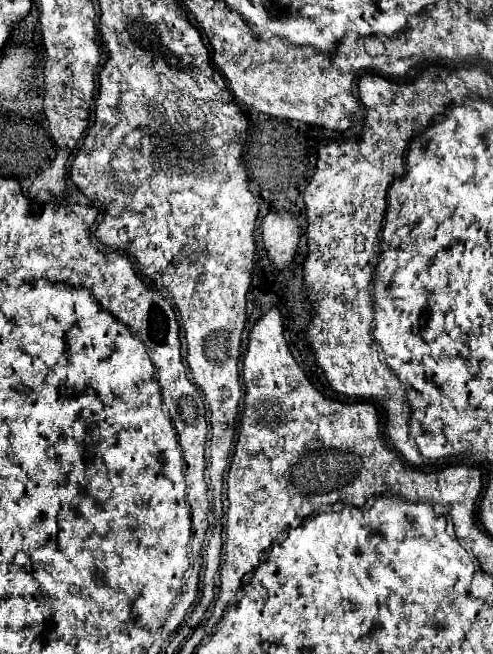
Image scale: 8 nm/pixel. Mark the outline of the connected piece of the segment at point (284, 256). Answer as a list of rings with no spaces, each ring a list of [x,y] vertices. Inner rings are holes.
[[[270,212],[262,220],[262,240],[274,270],[284,270],[292,264],[300,242],[300,226],[296,216],[288,212]]]

